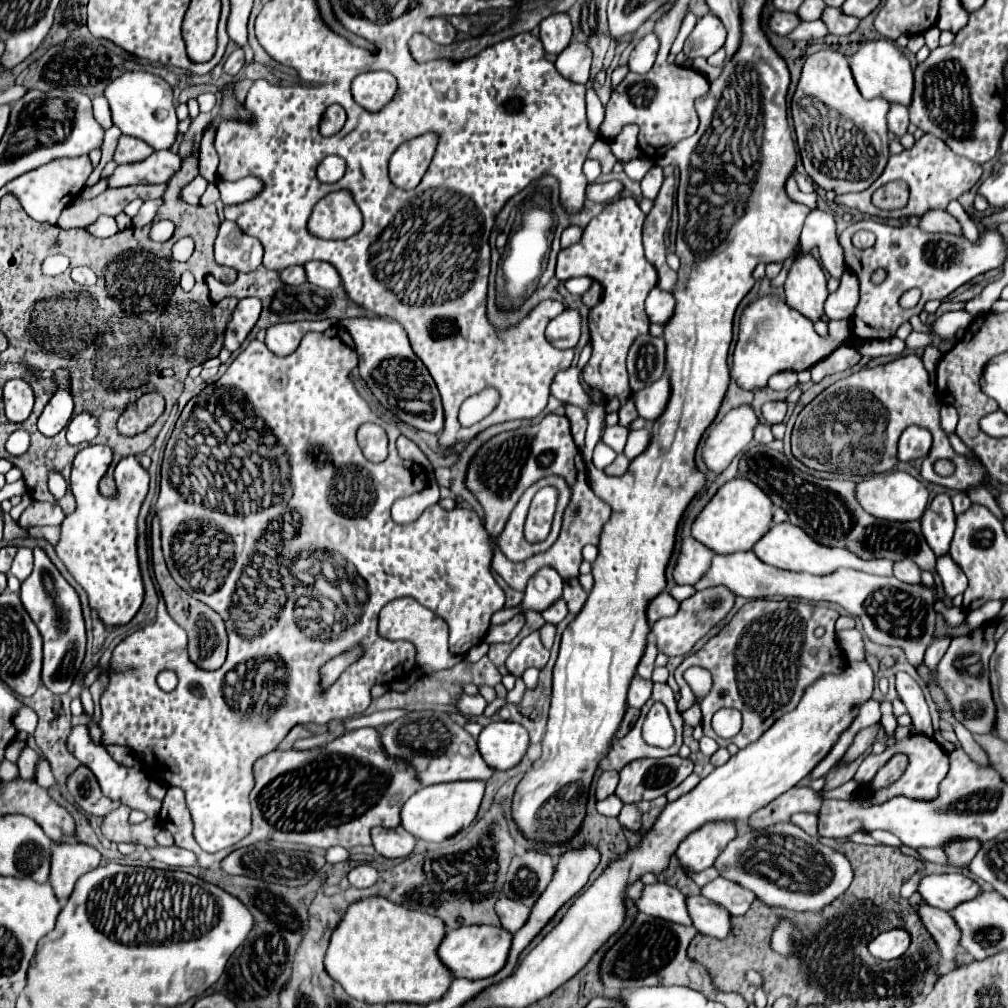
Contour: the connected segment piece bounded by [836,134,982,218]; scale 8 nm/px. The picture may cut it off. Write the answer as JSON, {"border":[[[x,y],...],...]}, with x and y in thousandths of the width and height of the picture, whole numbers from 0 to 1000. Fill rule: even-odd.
{"border":[[[917,133],[913,139],[907,141],[905,147],[897,149],[895,153],[891,155],[883,155],[881,159],[881,165],[879,169],[875,171],[875,175],[857,190],[853,192],[835,192],[835,194],[829,194],[829,202],[835,202],[835,204],[841,204],[841,206],[849,206],[857,212],[869,212],[869,214],[875,214],[875,216],[897,216],[897,214],[915,214],[919,208],[923,206],[938,206],[942,198],[950,198],[956,190],[960,190],[974,175],[974,165],[968,163],[968,161],[962,161],[950,153],[946,153],[938,141],[931,139],[929,135],[925,133]],[[899,177],[899,183],[903,185],[903,198],[901,202],[895,206],[895,208],[883,208],[883,210],[877,210],[873,206],[869,206],[865,202],[865,192],[881,183],[881,179],[895,179]]]}

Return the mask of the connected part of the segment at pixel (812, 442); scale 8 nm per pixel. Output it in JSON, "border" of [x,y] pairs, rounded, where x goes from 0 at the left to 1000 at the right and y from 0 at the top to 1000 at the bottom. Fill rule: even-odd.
{"border":[[[909,351],[889,355],[877,363],[855,365],[855,367],[847,369],[845,373],[831,377],[829,381],[819,385],[819,389],[815,389],[815,393],[810,393],[790,415],[790,427],[786,431],[786,450],[802,464],[813,466],[813,468],[833,468],[833,470],[845,470],[845,472],[875,470],[889,462],[891,435],[893,435],[895,427],[903,421],[921,423],[927,436],[927,441],[914,461],[913,470],[916,475],[933,480],[937,484],[942,484],[942,486],[960,486],[962,482],[972,480],[974,474],[980,474],[980,468],[978,468],[978,464],[974,464],[972,456],[968,456],[966,452],[954,454],[944,446],[940,433],[933,425],[933,399],[929,395],[929,387],[927,387],[927,383],[923,383],[921,369]],[[929,456],[942,456],[946,460],[946,470],[937,472],[937,474],[931,472],[927,468]]]}

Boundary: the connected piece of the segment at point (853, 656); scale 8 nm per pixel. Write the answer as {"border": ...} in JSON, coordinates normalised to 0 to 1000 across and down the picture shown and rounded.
{"border":[[[849,623],[831,627],[829,635],[831,635],[831,641],[837,647],[839,655],[843,655],[843,657],[857,655],[857,637],[855,637],[855,629]]]}

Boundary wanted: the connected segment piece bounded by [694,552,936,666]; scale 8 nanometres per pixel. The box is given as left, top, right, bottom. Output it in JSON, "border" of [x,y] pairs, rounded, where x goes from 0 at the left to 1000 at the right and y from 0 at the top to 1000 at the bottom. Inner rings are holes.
{"border":[[[730,548],[722,552],[708,552],[704,565],[692,575],[690,585],[720,581],[726,589],[736,593],[760,593],[760,591],[778,591],[794,593],[802,597],[825,597],[839,603],[845,611],[855,615],[859,631],[869,639],[891,641],[897,645],[903,659],[913,661],[919,643],[925,637],[929,607],[927,607],[927,589],[915,579],[899,579],[887,571],[875,573],[865,571],[845,563],[831,563],[821,571],[794,569],[774,565],[762,560],[756,560],[748,548]]]}

